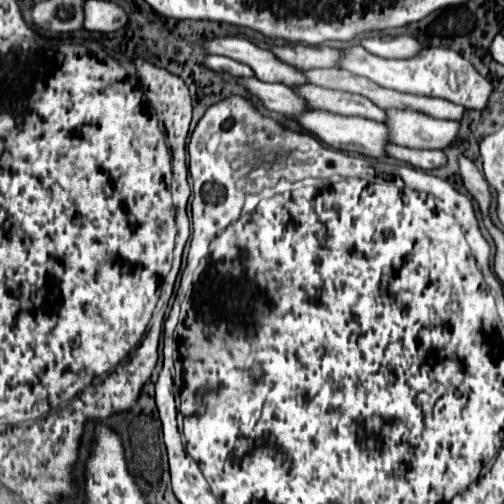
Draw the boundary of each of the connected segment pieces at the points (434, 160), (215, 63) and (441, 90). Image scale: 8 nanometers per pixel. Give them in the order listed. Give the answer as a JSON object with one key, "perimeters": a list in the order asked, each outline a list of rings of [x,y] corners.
{"perimeters":[[[[390,144],[388,156],[396,158],[398,162],[406,162],[414,168],[420,168],[420,170],[436,170],[446,164],[446,154],[440,150],[412,150],[412,148]]],[[[206,56],[204,64],[208,68],[212,68],[214,72],[228,72],[232,76],[254,76],[252,68],[250,66],[244,66],[232,58],[226,58],[226,56]]],[[[352,46],[344,50],[344,60],[340,62],[340,68],[370,78],[378,86],[418,96],[444,98],[448,102],[464,106],[466,110],[484,110],[492,92],[492,82],[480,76],[468,60],[464,60],[458,52],[450,48],[426,48],[410,60],[384,60],[366,52],[362,46]]]]}

